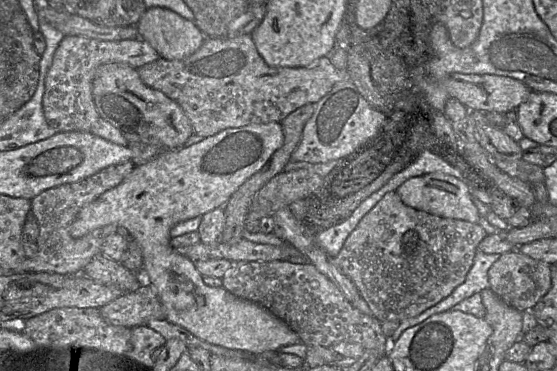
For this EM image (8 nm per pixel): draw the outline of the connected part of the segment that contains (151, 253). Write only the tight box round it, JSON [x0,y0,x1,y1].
[69,122,301,355]

